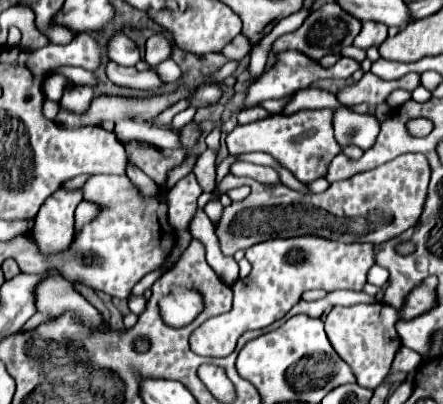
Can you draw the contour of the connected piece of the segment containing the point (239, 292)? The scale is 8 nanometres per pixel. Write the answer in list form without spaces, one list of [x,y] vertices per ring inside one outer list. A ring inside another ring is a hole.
[[[319,235],[289,237],[269,243],[257,243],[245,251],[245,257],[253,265],[251,273],[233,283],[233,307],[229,313],[211,317],[199,325],[191,337],[189,345],[197,355],[227,357],[233,353],[237,339],[249,329],[263,329],[279,321],[297,301],[301,293],[309,289],[351,289],[363,291],[367,281],[367,271],[375,265],[375,245],[373,243],[341,243],[325,239]]]

